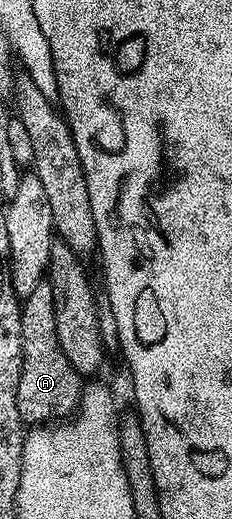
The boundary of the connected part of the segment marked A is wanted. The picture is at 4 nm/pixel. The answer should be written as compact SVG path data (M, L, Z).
M41 283L38 287L34 287L34 291L30 291L30 295L22 303L20 322L22 323L22 367L18 379L20 420L25 426L39 427L71 418L80 405L82 378L78 371L74 371L74 367L70 367L70 359L66 359L62 343L58 343L58 323L54 323L54 295L51 284Z

